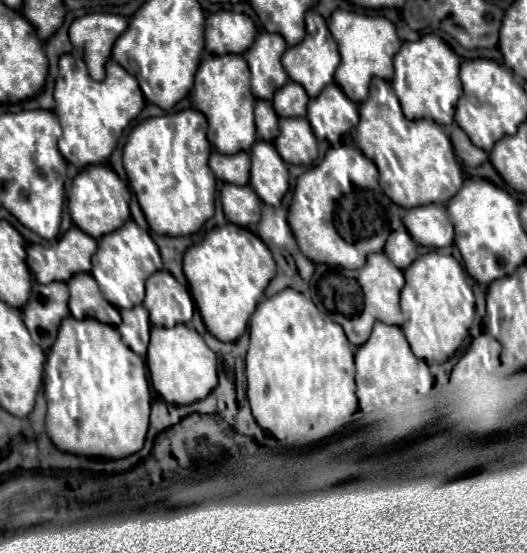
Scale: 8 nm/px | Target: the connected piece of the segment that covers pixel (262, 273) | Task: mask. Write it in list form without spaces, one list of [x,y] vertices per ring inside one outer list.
[[[232,223],[212,229],[204,241],[184,253],[184,275],[195,307],[206,329],[224,343],[236,341],[246,331],[248,319],[274,273],[276,263],[268,247],[256,235]]]

